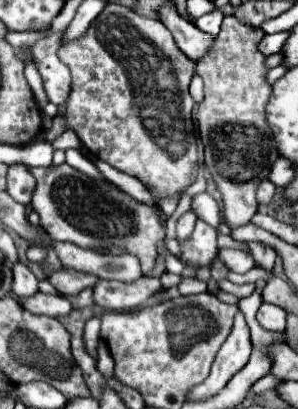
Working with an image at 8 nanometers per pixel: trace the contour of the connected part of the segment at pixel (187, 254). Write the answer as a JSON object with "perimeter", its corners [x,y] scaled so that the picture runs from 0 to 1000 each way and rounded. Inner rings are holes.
{"perimeter":[[[664,535],[644,579],[604,594],[604,604],[611,604],[604,638],[617,648],[705,653],[725,628],[725,560]]]}

